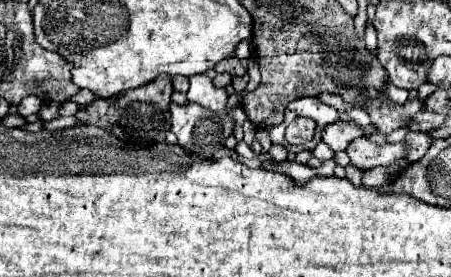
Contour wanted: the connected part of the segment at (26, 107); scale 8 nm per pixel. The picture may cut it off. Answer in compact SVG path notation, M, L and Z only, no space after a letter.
M28 96L24 98L20 104L18 104L18 114L20 116L30 116L30 114L36 114L42 106L42 100L38 100L36 96Z

